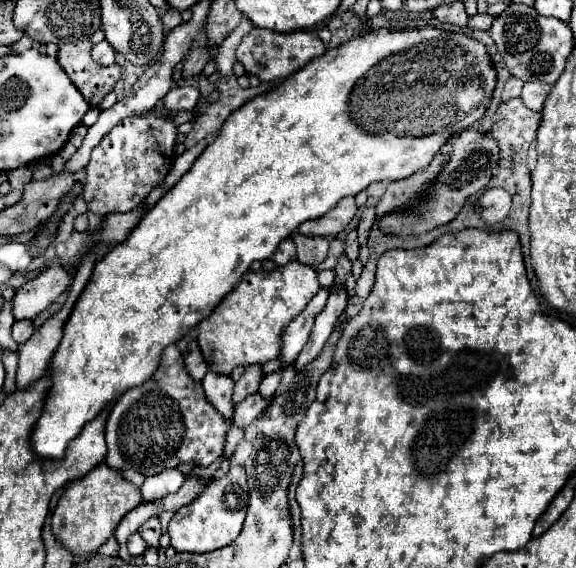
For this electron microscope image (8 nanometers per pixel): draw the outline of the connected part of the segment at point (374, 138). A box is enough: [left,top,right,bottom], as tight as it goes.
[31,28,497,458]

